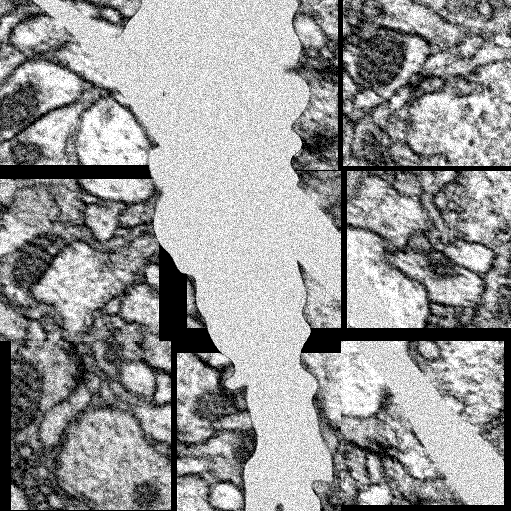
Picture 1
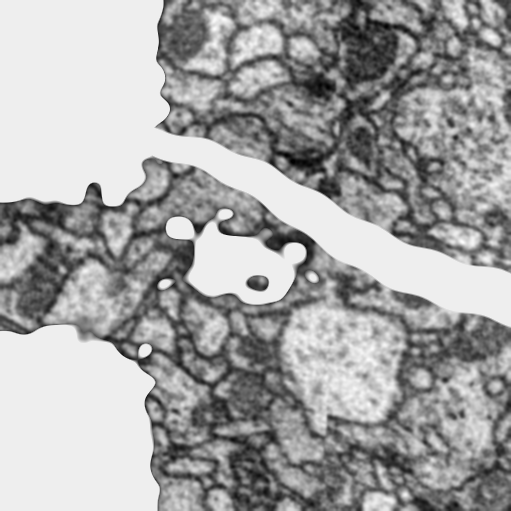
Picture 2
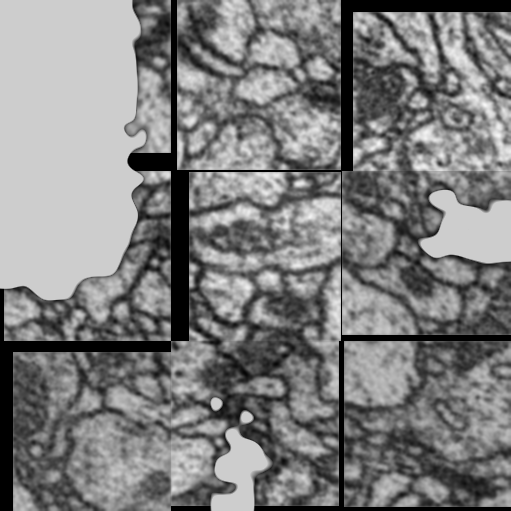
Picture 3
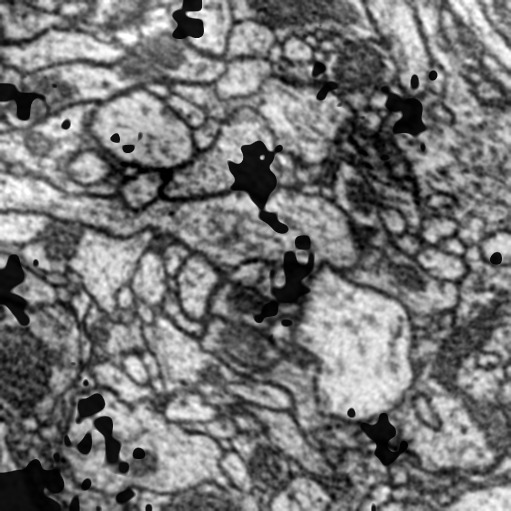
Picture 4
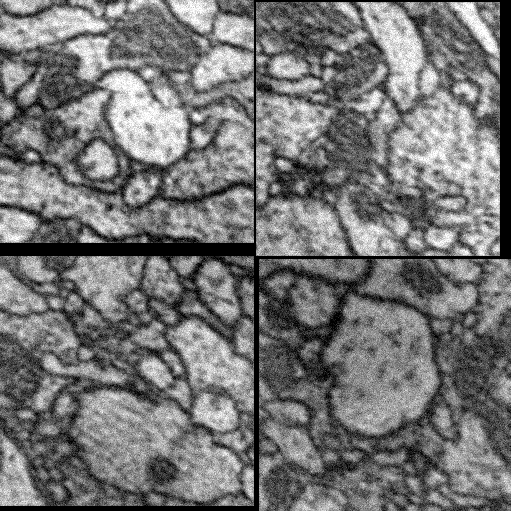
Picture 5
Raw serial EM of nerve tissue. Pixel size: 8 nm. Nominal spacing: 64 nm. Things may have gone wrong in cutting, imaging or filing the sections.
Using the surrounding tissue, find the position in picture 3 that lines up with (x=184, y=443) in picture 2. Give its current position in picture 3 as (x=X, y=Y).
(x=191, y=405)

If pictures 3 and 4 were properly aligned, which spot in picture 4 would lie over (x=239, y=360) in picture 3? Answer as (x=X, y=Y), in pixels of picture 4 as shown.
(x=226, y=362)

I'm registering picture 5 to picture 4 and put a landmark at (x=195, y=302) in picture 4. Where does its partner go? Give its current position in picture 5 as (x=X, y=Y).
(x=224, y=304)

